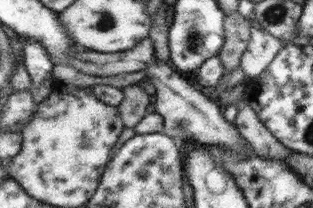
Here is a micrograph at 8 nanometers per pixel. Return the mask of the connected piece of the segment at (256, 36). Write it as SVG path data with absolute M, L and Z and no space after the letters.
M254 27L252 38L242 54L240 68L249 80L259 77L285 44L266 31Z

